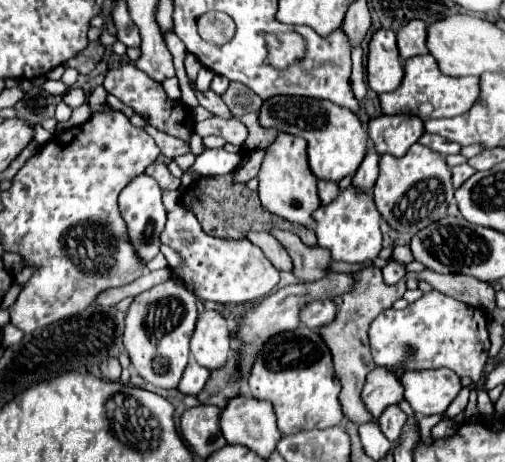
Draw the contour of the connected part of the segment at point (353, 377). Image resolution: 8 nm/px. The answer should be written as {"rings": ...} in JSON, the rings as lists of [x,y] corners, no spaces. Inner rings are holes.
{"rings":[[[364,266],[360,272],[354,272],[354,288],[342,296],[334,296],[332,302],[336,304],[336,318],[318,328],[318,334],[322,336],[324,344],[328,346],[330,354],[332,354],[332,362],[334,362],[334,370],[336,376],[342,384],[340,390],[340,404],[344,410],[344,416],[354,422],[354,424],[368,424],[368,422],[376,422],[376,418],[366,410],[360,394],[362,394],[362,386],[366,380],[366,374],[376,366],[372,362],[370,356],[370,344],[368,344],[368,328],[372,324],[372,320],[392,308],[392,304],[404,296],[406,292],[406,280],[408,276],[404,276],[400,282],[386,286],[382,280],[382,272],[376,266]]]}

